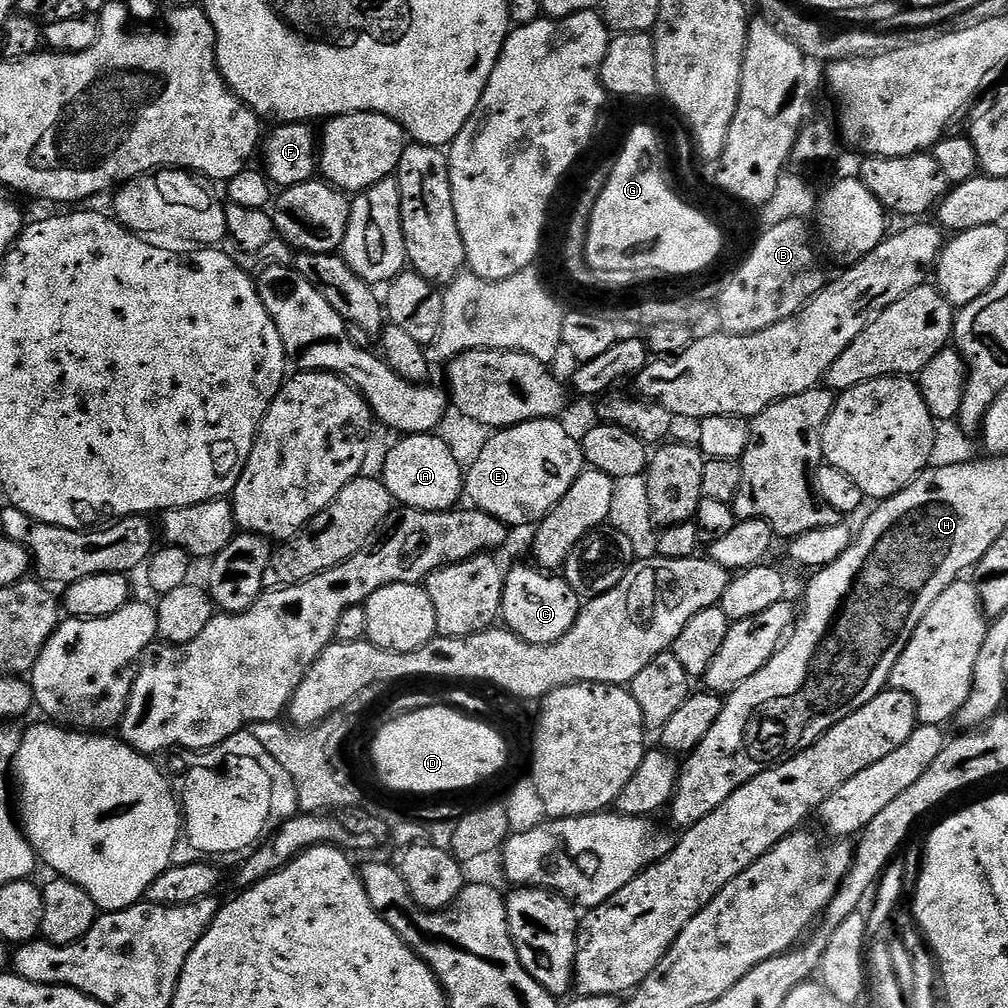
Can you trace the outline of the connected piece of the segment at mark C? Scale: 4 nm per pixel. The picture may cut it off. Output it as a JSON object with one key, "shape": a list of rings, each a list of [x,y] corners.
{"shape":[[[516,564],[507,569],[500,607],[502,620],[508,631],[515,636],[521,636],[526,642],[553,644],[574,626],[580,616],[582,600],[564,581],[563,575],[528,564]]]}

